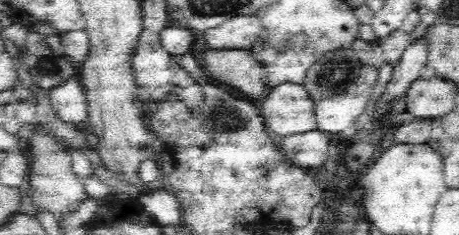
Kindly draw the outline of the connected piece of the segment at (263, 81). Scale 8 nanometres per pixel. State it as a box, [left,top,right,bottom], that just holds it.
[203,50,271,100]

